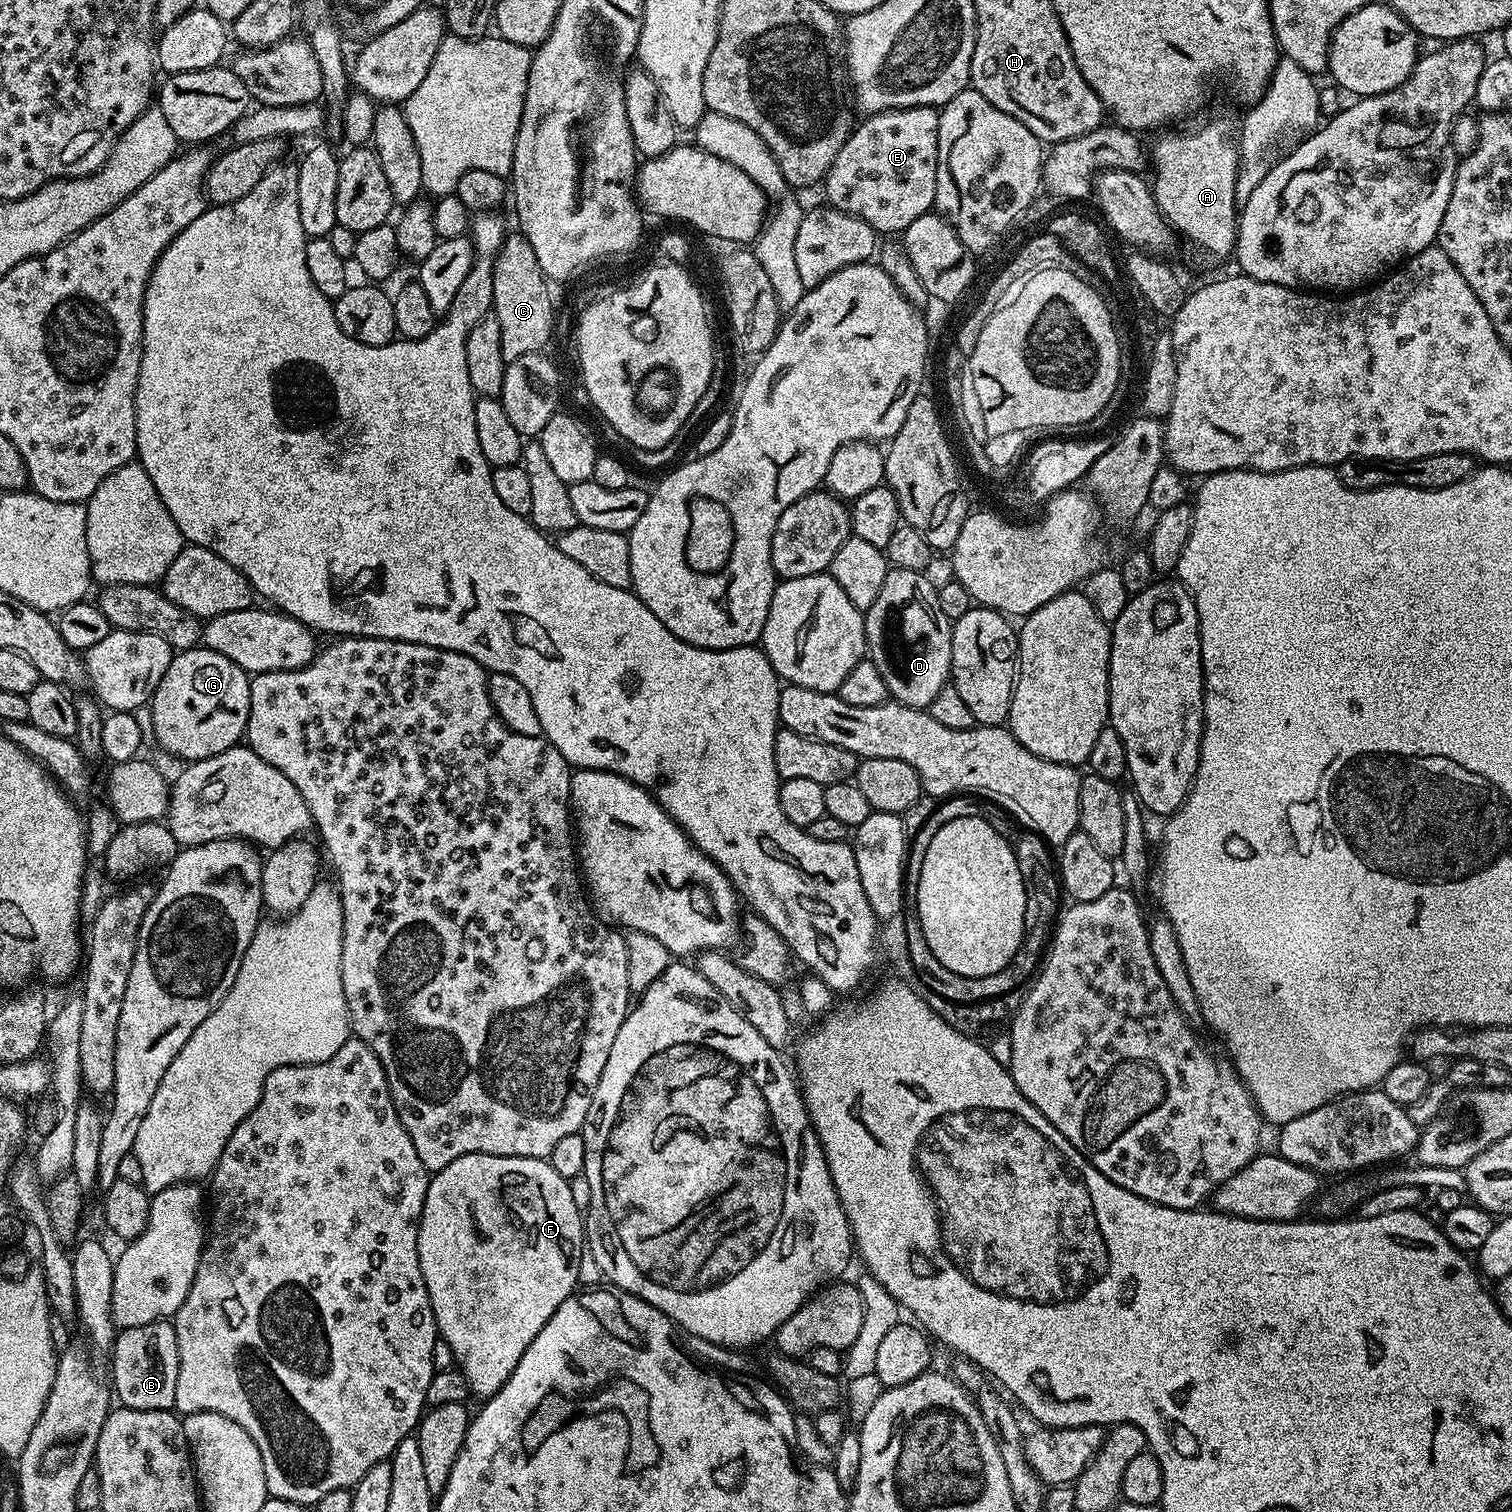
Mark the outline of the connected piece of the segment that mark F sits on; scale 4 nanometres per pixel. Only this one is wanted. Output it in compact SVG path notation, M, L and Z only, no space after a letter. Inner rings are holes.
M466 1154L462 1158L454 1158L454 1162L450 1162L450 1166L446 1166L442 1171L435 1173L428 1181L428 1189L426 1190L426 1202L424 1209L420 1215L420 1229L418 1230L418 1258L422 1266L422 1278L426 1278L426 1290L430 1294L430 1302L434 1310L434 1318L436 1319L436 1331L439 1339L444 1340L450 1346L452 1351L452 1359L458 1365L464 1377L468 1380L468 1386L473 1397L489 1398L499 1390L499 1388L507 1382L510 1374L514 1374L514 1370L518 1366L518 1362L522 1358L522 1354L526 1354L526 1350L530 1346L530 1342L538 1334L538 1330L542 1330L542 1326L546 1326L546 1322L550 1322L550 1318L554 1314L554 1310L558 1310L558 1306L562 1306L562 1302L566 1302L566 1298L570 1298L572 1293L577 1291L578 1285L582 1280L582 1261L586 1256L586 1220L582 1215L582 1211L574 1204L573 1195L569 1181L562 1178L562 1174L558 1174L558 1170L554 1170L554 1166L549 1164L547 1159L539 1156L495 1156L494 1154Z

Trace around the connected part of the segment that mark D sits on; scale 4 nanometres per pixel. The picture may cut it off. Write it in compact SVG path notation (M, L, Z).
M889 567L882 591L874 598L874 606L864 612L864 643L867 659L878 666L882 682L886 682L888 695L897 704L928 710L940 692L949 683L952 674L952 625L939 605L937 585L928 581L923 572Z

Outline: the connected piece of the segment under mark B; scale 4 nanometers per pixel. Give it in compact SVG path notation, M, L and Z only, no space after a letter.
M159 1320L150 1322L146 1326L121 1328L116 1333L116 1341L112 1343L110 1355L112 1355L110 1384L114 1389L115 1399L117 1396L123 1407L134 1410L162 1410L163 1412L175 1409L174 1386L178 1386L178 1338L175 1323Z

